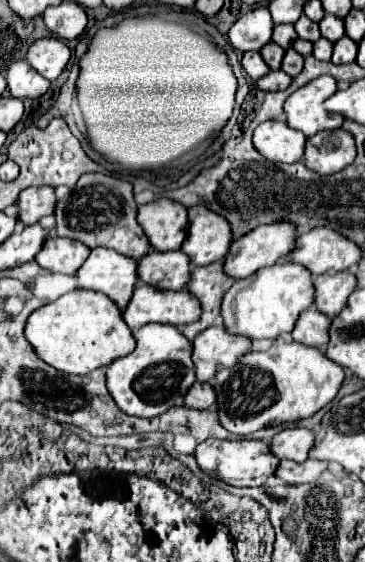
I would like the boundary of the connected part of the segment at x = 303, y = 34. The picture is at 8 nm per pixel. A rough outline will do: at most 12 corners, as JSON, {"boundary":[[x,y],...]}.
{"boundary":[[306,16],[294,24],[296,34],[308,42],[320,38],[318,24]]}

